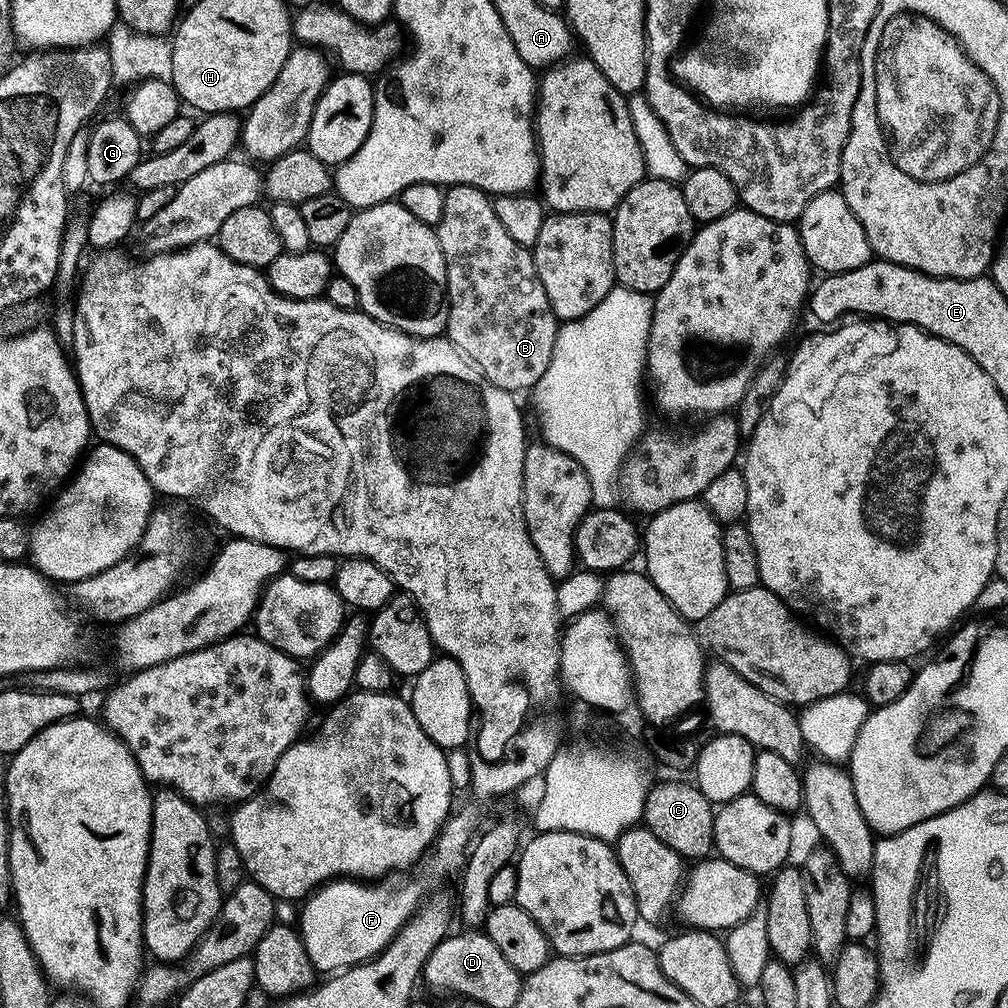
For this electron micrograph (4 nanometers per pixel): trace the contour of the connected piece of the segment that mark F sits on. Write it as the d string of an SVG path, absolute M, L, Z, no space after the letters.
M392 873L373 882L336 878L311 893L301 905L298 931L312 967L321 973L338 972L379 955L425 899L423 886L406 877Z

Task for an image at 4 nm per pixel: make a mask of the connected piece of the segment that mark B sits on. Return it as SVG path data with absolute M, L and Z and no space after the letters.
M469 184L444 188L442 218L434 227L446 258L446 336L494 386L513 394L527 393L550 366L558 321L538 282L531 251L506 234L492 202L489 193Z

